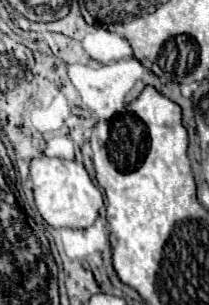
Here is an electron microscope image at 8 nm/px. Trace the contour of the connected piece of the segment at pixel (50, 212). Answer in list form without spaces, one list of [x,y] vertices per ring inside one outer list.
[[[38,157],[30,163],[30,179],[34,189],[34,201],[42,219],[54,227],[70,227],[70,229],[86,229],[98,219],[98,211],[104,205],[100,189],[92,183],[88,171],[78,161],[50,159]]]

